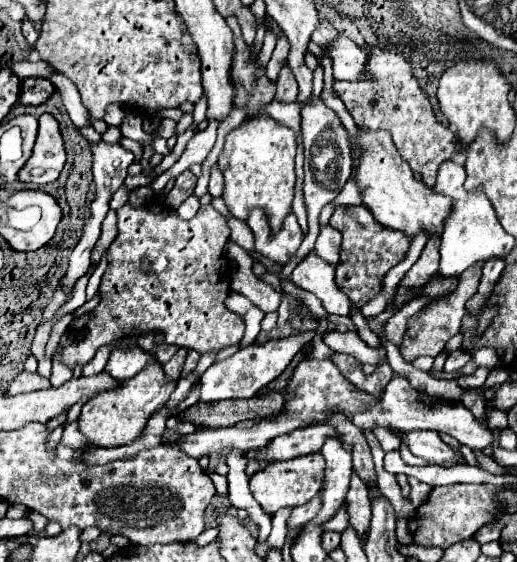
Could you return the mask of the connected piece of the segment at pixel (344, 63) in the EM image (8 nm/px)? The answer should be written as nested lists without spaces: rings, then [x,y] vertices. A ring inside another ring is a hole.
[[[339,34],[331,44],[325,46],[325,54],[333,62],[335,80],[363,80],[369,56],[353,40]]]

